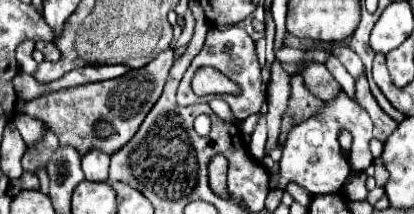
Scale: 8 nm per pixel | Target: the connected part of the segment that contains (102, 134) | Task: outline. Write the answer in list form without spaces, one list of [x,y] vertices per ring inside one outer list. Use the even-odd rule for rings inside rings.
[[[168,48],[160,52],[144,68],[130,70],[116,80],[66,88],[60,92],[42,94],[40,98],[28,100],[24,104],[24,114],[46,122],[56,132],[62,146],[64,144],[74,146],[82,156],[92,148],[102,148],[108,154],[112,154],[136,134],[146,114],[160,98],[172,62],[174,62],[174,50]]]

